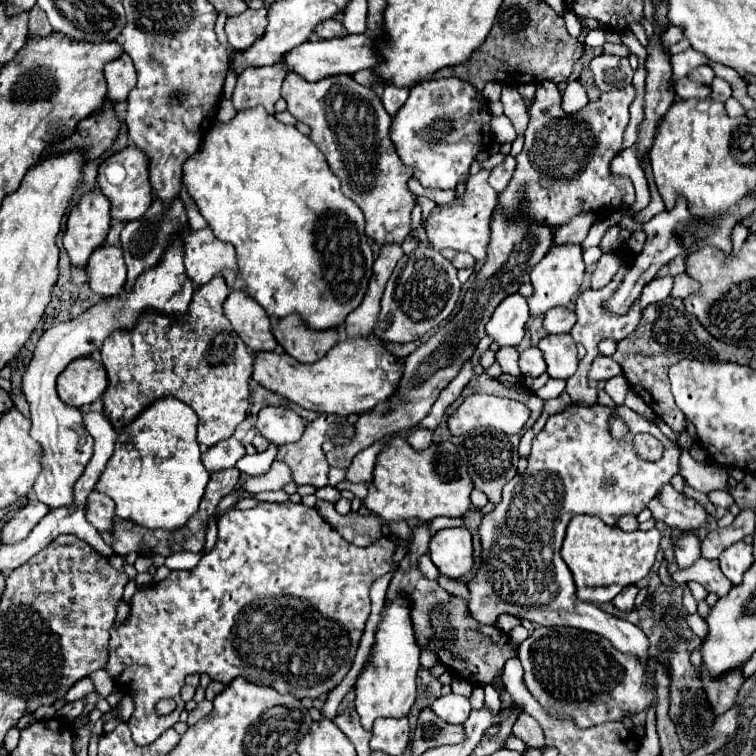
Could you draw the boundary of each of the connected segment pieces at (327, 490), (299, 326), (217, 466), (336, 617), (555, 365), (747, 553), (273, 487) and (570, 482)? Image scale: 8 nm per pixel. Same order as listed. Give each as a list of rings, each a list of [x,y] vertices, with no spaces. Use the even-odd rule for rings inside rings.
[[[327,485],[327,487],[323,487],[323,489],[317,489],[317,491],[315,491],[315,497],[333,503],[333,501],[339,501],[341,493],[339,493],[335,487],[329,487],[329,485]]]
[[[287,315],[279,319],[271,331],[285,353],[299,363],[319,361],[339,341],[339,329],[311,331],[303,327],[303,319],[299,319],[299,315]]]
[[[229,437],[229,439],[217,443],[215,447],[207,449],[201,455],[201,461],[209,473],[217,473],[217,471],[233,467],[243,455],[245,455],[243,443],[237,441],[235,437]]]
[[[259,503],[247,511],[231,509],[223,513],[215,547],[193,569],[171,571],[153,587],[137,589],[125,623],[111,627],[109,659],[103,669],[115,687],[129,693],[135,703],[127,723],[133,741],[149,745],[179,721],[179,713],[185,707],[179,691],[189,673],[207,673],[213,681],[225,685],[235,677],[243,677],[297,699],[317,699],[333,691],[353,665],[371,611],[369,589],[375,579],[393,569],[393,551],[395,543],[385,537],[369,547],[347,545],[315,509],[303,503]],[[163,697],[171,697],[177,703],[177,709],[167,717],[155,713],[155,703]]]
[[[547,335],[537,345],[545,357],[547,373],[553,379],[569,379],[577,367],[577,349],[571,335]]]
[[[739,541],[731,547],[727,547],[721,557],[721,571],[727,575],[727,579],[733,583],[733,585],[739,585],[743,581],[743,573],[751,567],[751,563],[755,561],[753,559],[753,547]]]
[[[273,461],[271,469],[265,475],[253,475],[247,477],[247,481],[243,483],[243,489],[247,493],[259,493],[259,491],[279,491],[283,489],[285,483],[289,483],[291,479],[291,471],[285,463]]]
[[[569,405],[565,411],[551,415],[547,419],[547,425],[543,427],[541,433],[535,435],[533,439],[533,449],[527,461],[527,469],[523,473],[517,473],[509,483],[503,487],[503,497],[501,503],[483,517],[479,525],[479,539],[481,539],[481,567],[475,573],[475,577],[469,581],[469,615],[481,623],[481,625],[495,625],[497,617],[501,613],[519,617],[519,619],[529,619],[535,625],[543,627],[575,627],[581,631],[597,633],[605,639],[609,639],[619,651],[623,653],[635,653],[641,657],[641,661],[649,661],[647,647],[649,641],[645,633],[635,627],[629,621],[623,621],[619,617],[613,617],[605,611],[601,611],[595,605],[579,605],[577,595],[575,595],[575,583],[569,567],[561,559],[561,543],[565,537],[565,529],[571,521],[573,515],[577,513],[587,513],[599,517],[607,525],[615,525],[617,519],[625,513],[637,515],[647,507],[647,503],[655,497],[659,487],[663,483],[669,483],[673,475],[679,473],[679,455],[681,451],[661,433],[661,429],[635,411],[631,411],[627,405],[617,405],[617,407],[605,407],[605,405],[591,405],[591,407],[579,407],[579,405]],[[617,415],[627,423],[627,435],[625,439],[615,439],[609,431],[609,419]],[[637,433],[651,433],[657,437],[665,453],[661,461],[649,463],[643,461],[635,455],[633,451],[633,437]]]

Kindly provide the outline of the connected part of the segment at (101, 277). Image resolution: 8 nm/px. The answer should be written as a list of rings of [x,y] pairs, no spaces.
[[[101,245],[97,247],[85,271],[89,275],[89,287],[101,297],[115,297],[121,293],[123,283],[127,279],[127,267],[123,261],[123,251],[119,247]]]

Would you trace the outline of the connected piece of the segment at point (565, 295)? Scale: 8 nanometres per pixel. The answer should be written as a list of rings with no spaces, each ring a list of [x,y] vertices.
[[[565,243],[565,245],[551,247],[551,251],[531,271],[531,283],[535,287],[535,295],[529,299],[531,315],[539,317],[551,307],[569,305],[571,297],[579,293],[583,275],[585,275],[585,263],[583,263],[583,249],[579,243]]]

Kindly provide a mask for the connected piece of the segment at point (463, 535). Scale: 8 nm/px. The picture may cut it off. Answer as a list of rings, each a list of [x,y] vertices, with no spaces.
[[[465,527],[437,531],[429,541],[429,557],[443,575],[461,579],[473,567],[471,533]]]

